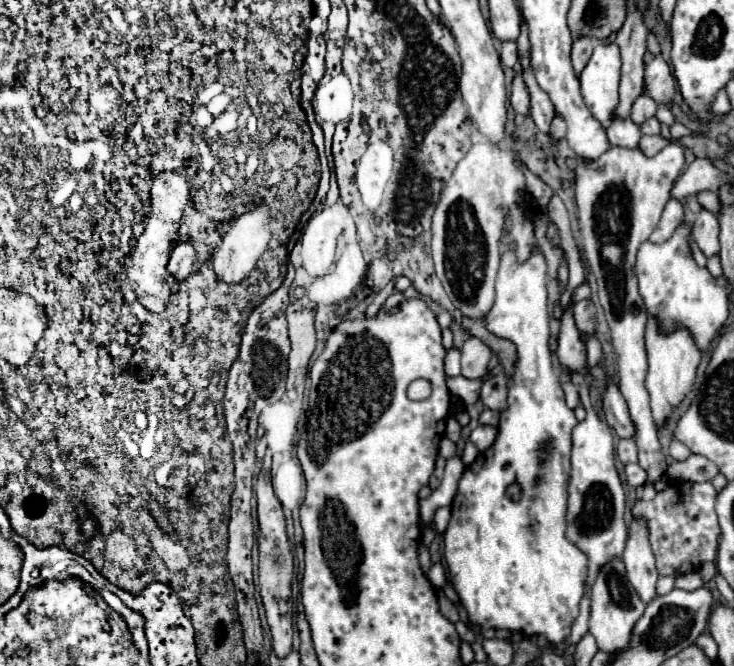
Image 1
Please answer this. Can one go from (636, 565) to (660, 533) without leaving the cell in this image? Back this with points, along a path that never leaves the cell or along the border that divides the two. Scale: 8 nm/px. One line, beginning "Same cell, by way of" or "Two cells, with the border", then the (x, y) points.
Two cells, with the border (630, 516), (640, 517), (640, 519), (644, 519), (647, 523), (648, 535), (660, 576)

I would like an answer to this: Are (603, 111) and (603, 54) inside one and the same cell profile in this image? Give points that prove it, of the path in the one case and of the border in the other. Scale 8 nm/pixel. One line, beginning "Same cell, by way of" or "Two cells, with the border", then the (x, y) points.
Same cell, by way of (600, 83)

